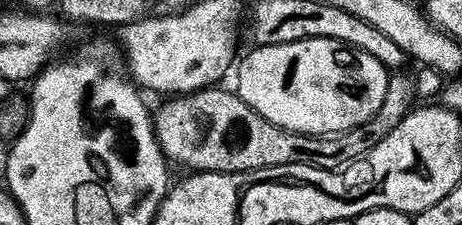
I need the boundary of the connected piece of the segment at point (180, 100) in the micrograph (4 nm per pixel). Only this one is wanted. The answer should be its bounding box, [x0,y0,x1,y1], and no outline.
[152,87,353,173]

